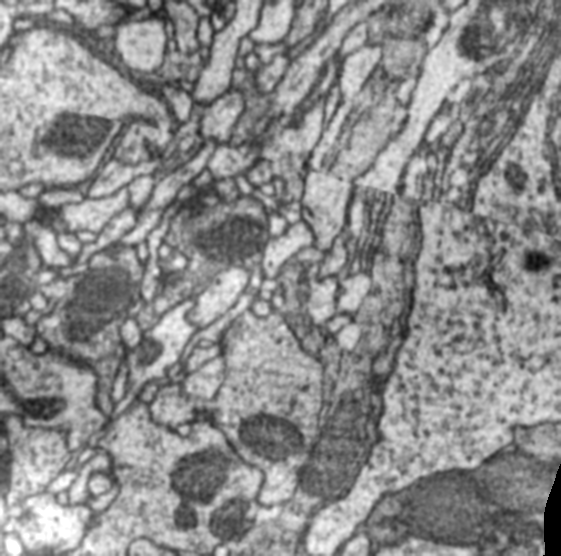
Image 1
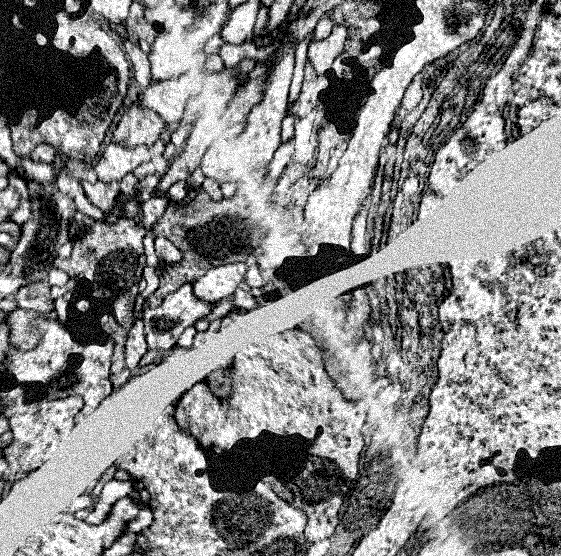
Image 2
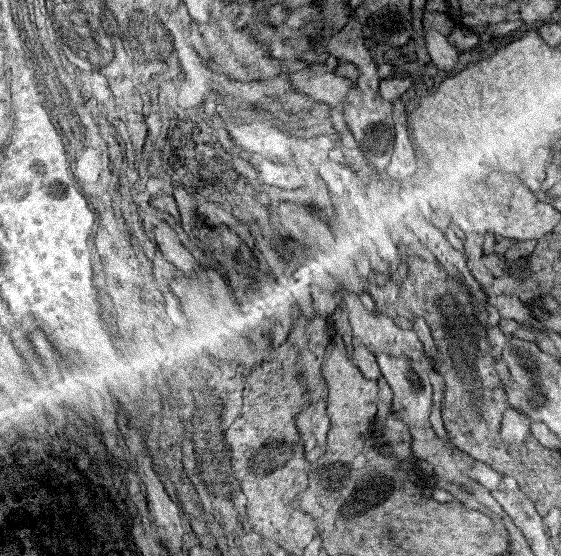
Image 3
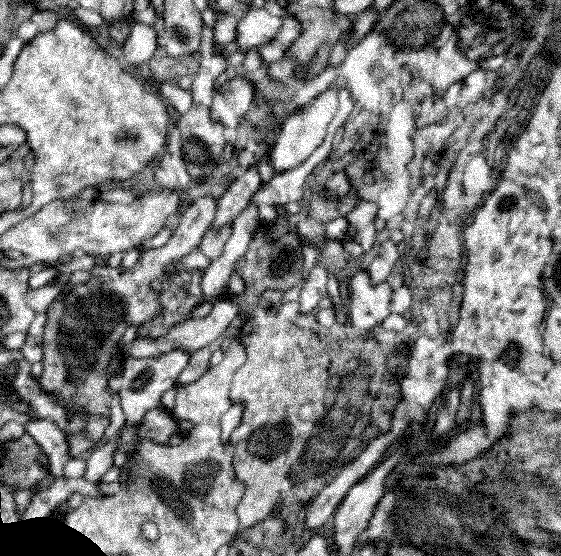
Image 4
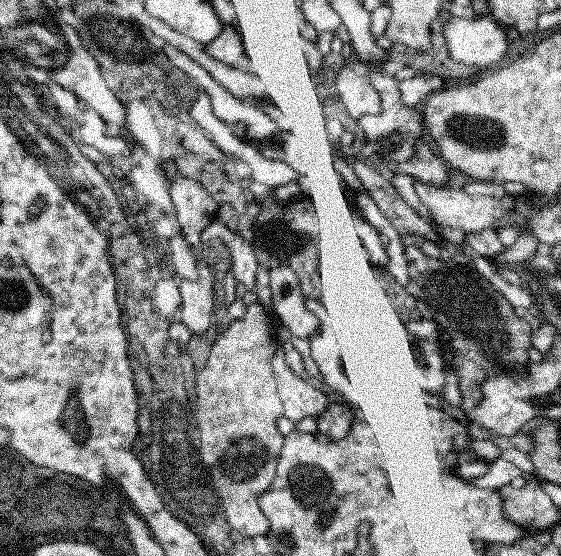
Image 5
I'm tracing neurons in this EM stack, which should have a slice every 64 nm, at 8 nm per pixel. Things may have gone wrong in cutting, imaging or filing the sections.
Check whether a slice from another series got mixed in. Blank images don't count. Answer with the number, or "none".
none

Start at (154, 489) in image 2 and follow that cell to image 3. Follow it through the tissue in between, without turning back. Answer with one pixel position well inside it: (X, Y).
(371, 512)

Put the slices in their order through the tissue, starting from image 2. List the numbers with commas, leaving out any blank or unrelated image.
2, 1, 5, 4, 3

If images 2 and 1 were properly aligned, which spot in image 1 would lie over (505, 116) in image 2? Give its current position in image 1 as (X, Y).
(544, 140)

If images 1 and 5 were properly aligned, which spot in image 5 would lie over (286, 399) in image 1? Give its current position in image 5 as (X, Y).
(227, 415)

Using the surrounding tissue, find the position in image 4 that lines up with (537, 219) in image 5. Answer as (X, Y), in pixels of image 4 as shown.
(46, 233)

